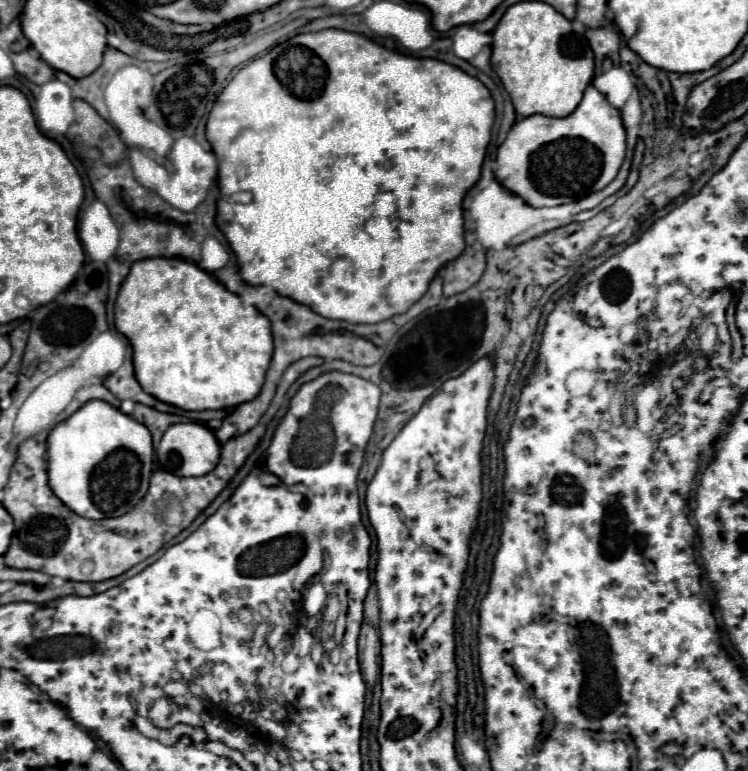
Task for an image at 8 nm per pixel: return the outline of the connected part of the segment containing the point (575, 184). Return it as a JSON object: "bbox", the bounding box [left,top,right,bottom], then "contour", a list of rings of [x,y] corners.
{"bbox":[496,85,626,207],"contour":[[[590,85],[586,87],[580,105],[568,117],[554,119],[546,115],[532,115],[516,121],[514,127],[508,131],[506,141],[498,147],[496,179],[508,191],[514,191],[514,195],[522,195],[522,199],[526,199],[530,207],[554,207],[604,189],[616,177],[624,161],[624,153],[626,131],[620,119],[620,111],[612,107],[594,85]]]}

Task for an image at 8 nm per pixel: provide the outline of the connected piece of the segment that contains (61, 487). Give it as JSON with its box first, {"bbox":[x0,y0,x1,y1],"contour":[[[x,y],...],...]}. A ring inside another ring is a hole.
{"bbox":[48,399,152,517],"contour":[[[92,399],[66,421],[58,423],[48,435],[50,487],[54,495],[80,517],[120,517],[146,495],[152,475],[152,457],[152,437],[142,423],[106,401]]]}

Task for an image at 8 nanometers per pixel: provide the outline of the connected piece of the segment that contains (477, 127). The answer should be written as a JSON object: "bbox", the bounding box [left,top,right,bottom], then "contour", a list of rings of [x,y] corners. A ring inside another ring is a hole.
{"bbox":[206,29,494,323],"contour":[[[324,29],[324,31],[316,31],[316,33],[302,33],[296,35],[280,45],[276,45],[274,49],[270,49],[266,55],[250,61],[246,67],[242,67],[234,79],[224,87],[224,91],[218,95],[216,99],[218,105],[212,107],[210,115],[208,115],[208,123],[206,123],[206,139],[212,145],[212,151],[218,159],[218,185],[220,185],[220,199],[218,199],[218,215],[216,215],[216,225],[220,227],[220,231],[226,235],[234,255],[236,255],[236,263],[240,269],[240,277],[244,283],[248,285],[264,285],[270,287],[272,291],[290,297],[306,307],[310,307],[312,311],[316,311],[322,317],[328,319],[340,319],[340,321],[348,321],[348,323],[380,323],[386,321],[402,311],[408,311],[426,291],[430,281],[436,277],[436,273],[440,271],[440,267],[444,267],[448,261],[456,259],[462,251],[464,251],[464,221],[462,221],[462,199],[466,195],[466,191],[480,179],[480,169],[484,163],[484,155],[486,155],[486,147],[490,141],[490,129],[494,123],[494,99],[490,95],[490,91],[476,79],[470,77],[468,73],[464,73],[462,69],[448,65],[444,61],[438,59],[418,59],[418,57],[410,57],[410,55],[402,55],[398,51],[390,51],[358,33],[350,33],[350,31],[340,31],[340,29]],[[246,193],[248,201],[246,203],[236,203],[236,197]]]}

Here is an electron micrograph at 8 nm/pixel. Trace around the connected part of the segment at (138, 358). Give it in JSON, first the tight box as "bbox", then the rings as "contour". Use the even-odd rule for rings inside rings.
{"bbox":[114,257,274,411],"contour":[[[152,257],[152,259],[142,259],[136,261],[130,269],[130,275],[126,277],[126,281],[120,287],[118,299],[116,299],[116,307],[114,307],[114,323],[116,329],[128,337],[132,349],[134,349],[134,371],[136,371],[136,379],[142,385],[142,389],[150,395],[154,395],[156,399],[176,405],[184,411],[206,411],[206,409],[230,409],[230,407],[238,407],[246,401],[252,401],[258,391],[262,389],[264,383],[264,375],[266,369],[270,365],[272,353],[274,353],[274,345],[272,345],[272,331],[270,331],[270,319],[266,319],[266,315],[262,315],[262,311],[258,311],[254,305],[246,305],[238,295],[230,293],[222,283],[218,283],[210,273],[202,271],[198,265],[180,259],[180,257]]]}

